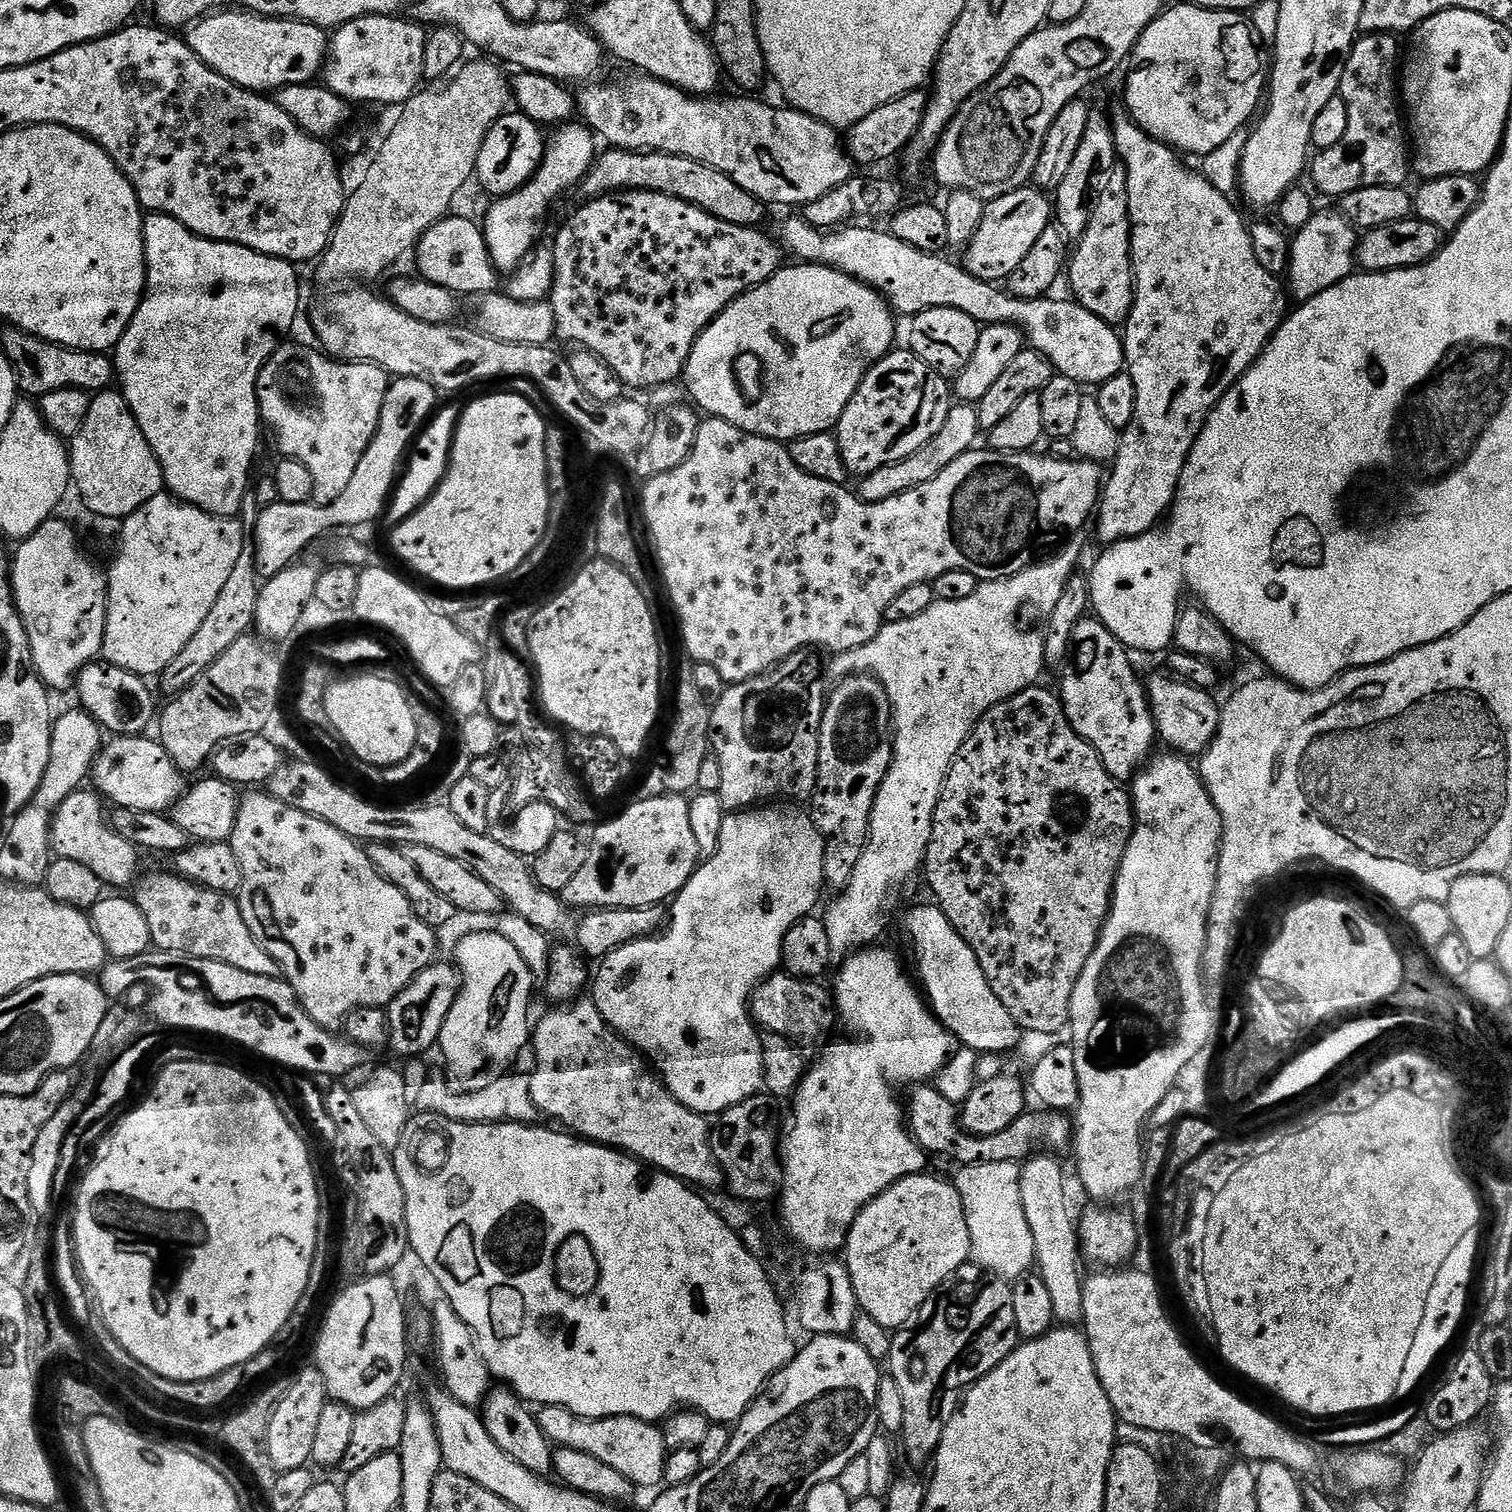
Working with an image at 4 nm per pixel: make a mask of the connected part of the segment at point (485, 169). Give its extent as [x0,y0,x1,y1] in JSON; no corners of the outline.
[476,110,546,198]

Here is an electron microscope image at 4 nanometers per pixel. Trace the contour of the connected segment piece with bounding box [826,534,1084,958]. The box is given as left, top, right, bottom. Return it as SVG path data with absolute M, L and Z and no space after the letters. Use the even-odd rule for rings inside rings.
M1071 535L1067 539L1069 541L1066 540L1059 551L1052 554L1057 556L1049 560L1041 559L1018 574L977 583L970 598L962 598L958 602L936 600L915 618L885 624L877 636L870 638L870 642L854 650L835 653L829 664L827 661L827 675L829 672L836 682L857 674L876 677L888 695L892 710L892 765L874 798L868 845L862 850L862 858L858 858L858 866L854 866L850 882L837 895L840 897L836 900L836 924L826 923L826 938L830 938L833 957L847 957L879 941L876 939L880 936L880 915L884 912L884 903L899 884L906 883L915 872L917 875L921 871L924 853L932 837L932 815L940 801L944 779L948 776L952 759L958 750L962 750L972 729L991 708L1041 683L1040 675L1046 671L1044 637L1039 631L1027 632L1020 625L1020 611L1031 600L1044 600L1049 596L1049 601L1055 602L1060 597L1068 580L1077 571L1076 563L1084 550L1084 542L1080 538L1079 535Z

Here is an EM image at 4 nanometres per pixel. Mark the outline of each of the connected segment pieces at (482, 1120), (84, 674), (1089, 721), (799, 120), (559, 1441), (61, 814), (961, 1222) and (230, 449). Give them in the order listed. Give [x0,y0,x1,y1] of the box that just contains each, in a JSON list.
[[414,1074,538,1125],[74,662,158,736],[1058,620,1158,781],[575,74,854,206],[538,1404,669,1489],[52,790,141,890],[842,1175,972,1330],[114,214,300,517]]

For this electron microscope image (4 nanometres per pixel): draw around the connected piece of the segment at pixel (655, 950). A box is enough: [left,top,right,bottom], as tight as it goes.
[590,806,826,1118]

